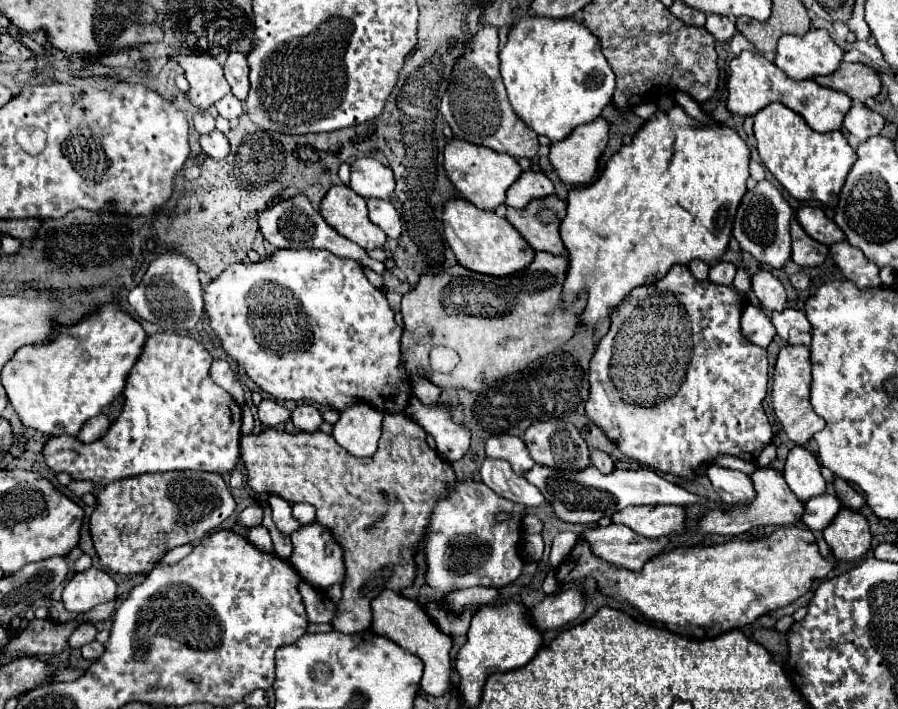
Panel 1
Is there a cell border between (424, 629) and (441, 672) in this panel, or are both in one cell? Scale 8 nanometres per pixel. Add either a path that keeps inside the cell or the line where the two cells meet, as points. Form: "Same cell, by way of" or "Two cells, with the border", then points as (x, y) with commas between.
Same cell, by way of (435, 664)

